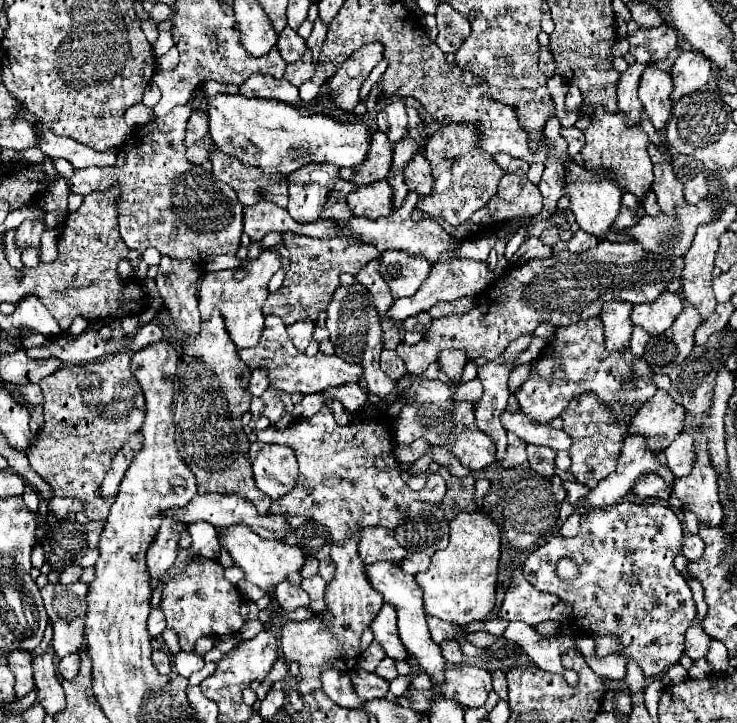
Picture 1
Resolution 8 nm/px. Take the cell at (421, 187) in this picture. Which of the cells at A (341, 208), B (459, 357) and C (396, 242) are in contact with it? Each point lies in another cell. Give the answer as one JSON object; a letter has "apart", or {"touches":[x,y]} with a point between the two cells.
{"A":"apart","B":"apart","C":{"touches":[416,193]}}

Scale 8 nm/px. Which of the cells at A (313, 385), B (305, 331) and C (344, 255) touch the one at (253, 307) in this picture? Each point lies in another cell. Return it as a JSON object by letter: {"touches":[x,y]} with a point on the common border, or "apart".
{"A":{"touches":[258,340]},"B":"apart","C":{"touches":[262,306]}}

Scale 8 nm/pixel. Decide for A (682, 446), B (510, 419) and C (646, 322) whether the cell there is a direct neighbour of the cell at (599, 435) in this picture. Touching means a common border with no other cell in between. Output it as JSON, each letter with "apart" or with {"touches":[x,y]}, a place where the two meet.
{"A":"apart","B":{"touches":[569,437]},"C":"apart"}

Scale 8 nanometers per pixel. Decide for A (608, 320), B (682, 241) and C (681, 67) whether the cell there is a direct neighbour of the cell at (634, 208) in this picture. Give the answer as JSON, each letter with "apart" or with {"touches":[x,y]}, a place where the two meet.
{"A":"apart","B":{"touches":[636,222]},"C":"apart"}

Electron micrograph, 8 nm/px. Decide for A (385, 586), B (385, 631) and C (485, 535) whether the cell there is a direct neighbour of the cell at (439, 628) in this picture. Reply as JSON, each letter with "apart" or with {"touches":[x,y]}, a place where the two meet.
{"A":{"touches":[428,631]},"B":"apart","C":{"touches":[443,619]}}

